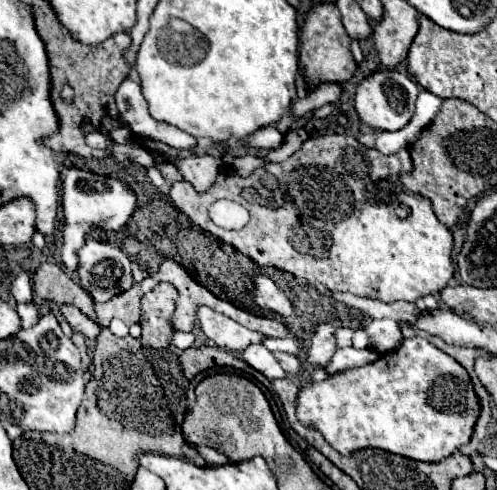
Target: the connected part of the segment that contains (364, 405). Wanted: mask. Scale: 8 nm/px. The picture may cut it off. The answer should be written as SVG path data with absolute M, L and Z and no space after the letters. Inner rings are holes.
M412 337L404 339L404 343L398 349L384 353L374 363L366 363L362 367L354 367L338 375L330 375L324 381L308 383L306 387L302 387L296 399L296 417L300 423L320 431L326 443L330 443L342 455L348 455L350 451L358 451L364 447L378 447L416 461L438 463L456 453L462 445L470 443L474 425L480 417L480 399L474 391L468 371L454 357L446 355L422 337ZM440 377L442 409L436 409L430 405L428 393Z

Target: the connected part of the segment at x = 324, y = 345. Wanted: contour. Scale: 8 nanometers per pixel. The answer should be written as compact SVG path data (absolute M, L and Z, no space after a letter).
M322 323L316 327L314 331L314 337L312 337L312 347L308 351L308 361L314 363L314 365L320 365L324 367L334 351L336 351L336 337L334 337L334 327L328 325L328 323Z

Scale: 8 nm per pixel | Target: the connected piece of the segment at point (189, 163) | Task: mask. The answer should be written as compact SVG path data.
M192 155L186 159L178 159L178 157L162 157L162 159L174 163L182 173L182 177L196 187L196 191L206 191L214 183L220 167L224 167L220 159L210 155L202 155L202 157Z

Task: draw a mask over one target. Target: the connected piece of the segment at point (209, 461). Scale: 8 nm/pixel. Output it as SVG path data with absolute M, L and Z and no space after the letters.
M190 443L202 457L204 457L204 461L206 461L206 465L212 465L212 467L218 467L218 465L228 465L228 463L232 463L226 455L222 455L222 453L218 453L218 451L214 451L214 449L210 449L210 447L198 447L198 445L194 445L194 443Z

